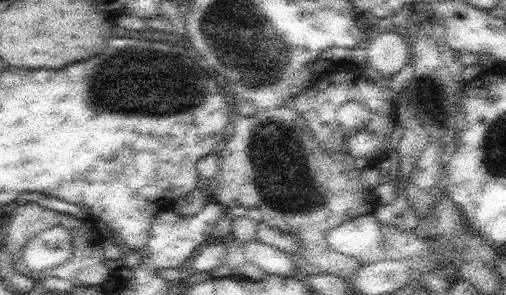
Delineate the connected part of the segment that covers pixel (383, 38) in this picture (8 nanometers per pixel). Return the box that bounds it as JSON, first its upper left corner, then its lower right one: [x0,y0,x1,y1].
[368,32,412,79]

